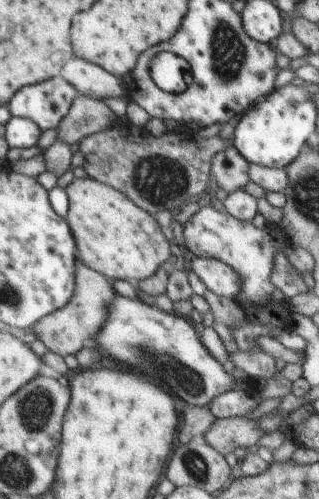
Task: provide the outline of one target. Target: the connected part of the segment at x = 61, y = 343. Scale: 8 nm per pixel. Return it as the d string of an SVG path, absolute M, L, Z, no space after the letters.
M77 257L75 259L75 293L73 293L73 297L69 299L69 303L65 307L55 309L53 313L35 321L31 330L36 339L42 341L49 352L62 356L75 354L84 347L93 345L91 339L95 337L95 333L102 331L102 327L107 321L107 315L109 315L109 305L113 303L116 294L110 279L87 267Z

